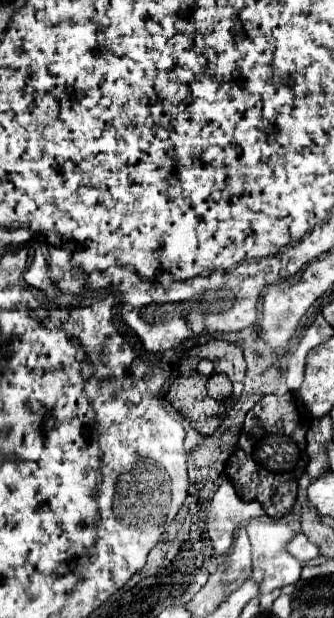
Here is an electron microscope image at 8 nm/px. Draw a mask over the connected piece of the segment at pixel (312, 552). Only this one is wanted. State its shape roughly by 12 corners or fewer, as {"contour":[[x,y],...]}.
{"contour":[[304,533],[294,537],[288,551],[308,561],[318,555],[318,545],[308,541]]}

